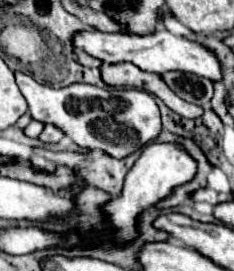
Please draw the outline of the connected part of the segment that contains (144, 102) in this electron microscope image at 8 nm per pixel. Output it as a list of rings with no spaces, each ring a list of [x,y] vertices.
[[[16,72],[20,92],[24,94],[34,120],[54,124],[66,132],[72,142],[88,150],[104,150],[114,158],[124,158],[154,140],[160,132],[160,110],[154,98],[136,88],[102,90],[90,84],[70,84],[66,88],[48,88],[34,78]]]

